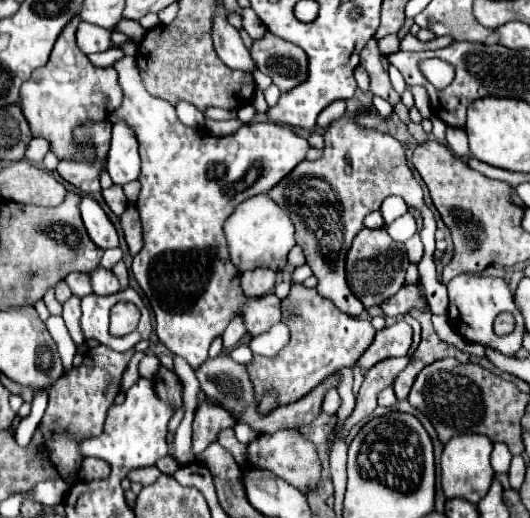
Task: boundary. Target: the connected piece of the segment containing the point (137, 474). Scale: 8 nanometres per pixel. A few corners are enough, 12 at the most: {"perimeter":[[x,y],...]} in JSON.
{"perimeter":[[157,466],[133,470],[127,478],[151,486],[159,478]]}

